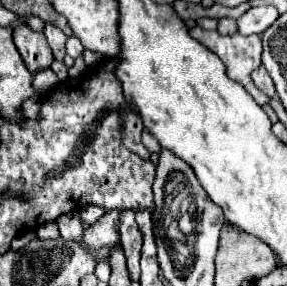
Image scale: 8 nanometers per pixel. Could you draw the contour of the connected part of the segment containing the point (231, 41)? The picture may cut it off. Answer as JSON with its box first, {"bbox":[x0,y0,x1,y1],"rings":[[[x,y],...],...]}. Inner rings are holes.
{"bbox":[191,27,269,105],"rings":[[[193,27],[191,37],[201,41],[213,53],[217,53],[219,59],[227,67],[227,75],[233,81],[241,83],[259,105],[265,105],[269,101],[269,97],[261,93],[249,77],[251,71],[261,65],[261,53],[263,53],[261,35],[235,33],[235,35],[225,37],[225,35],[219,35],[217,31],[205,31],[201,27]]]}

